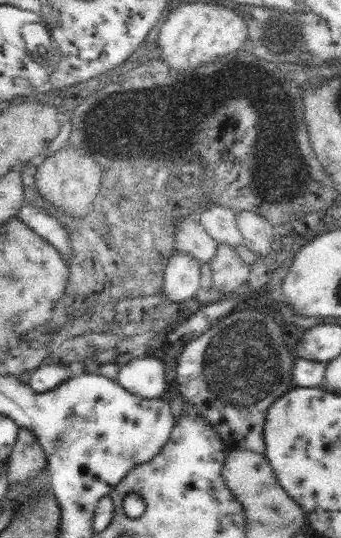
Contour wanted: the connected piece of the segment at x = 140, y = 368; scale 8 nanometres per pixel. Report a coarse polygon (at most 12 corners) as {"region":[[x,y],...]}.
{"region":[[136,358],[116,384],[144,400],[166,388],[160,360]]}

